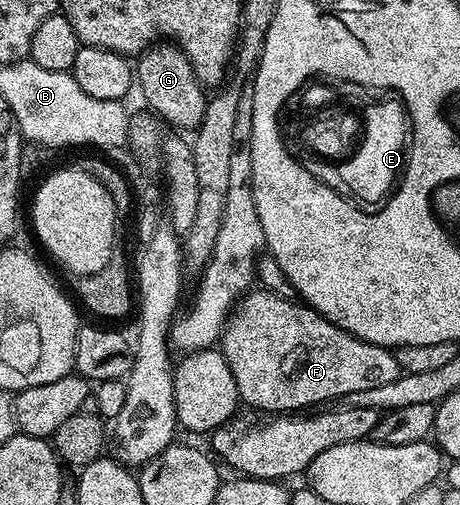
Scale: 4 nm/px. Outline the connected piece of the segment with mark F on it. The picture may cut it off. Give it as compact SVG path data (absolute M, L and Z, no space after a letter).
M261 287L247 293L231 312L226 326L222 329L220 348L236 379L241 404L263 409L266 415L290 415L295 411L321 406L323 403L334 403L337 402L334 401L337 397L338 400L345 399L356 391L369 391L371 387L392 383L392 379L400 376L391 350L383 345L368 343L336 327L305 303L289 301Z

